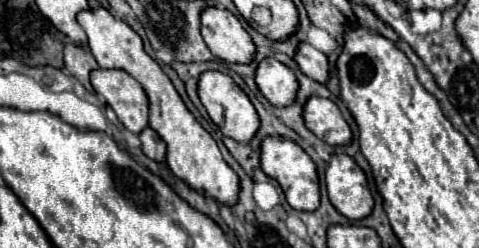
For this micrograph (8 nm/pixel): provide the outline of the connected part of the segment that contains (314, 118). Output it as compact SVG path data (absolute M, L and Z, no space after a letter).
M308 97L302 109L302 117L306 127L322 141L330 145L348 145L352 139L352 131L344 121L340 109L330 99Z

